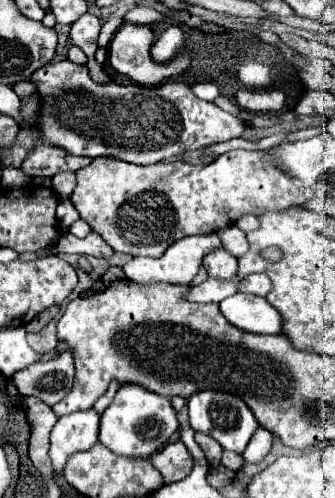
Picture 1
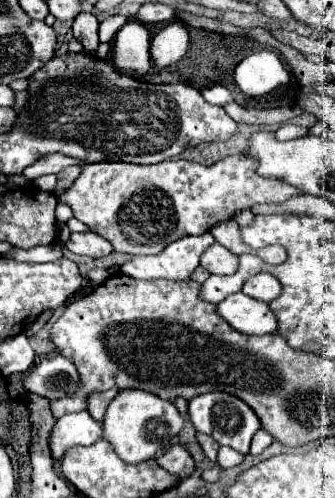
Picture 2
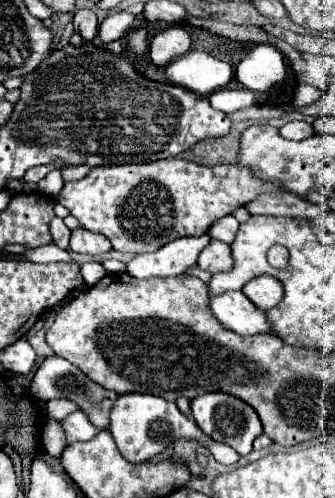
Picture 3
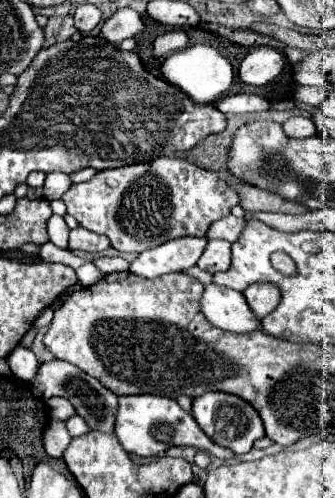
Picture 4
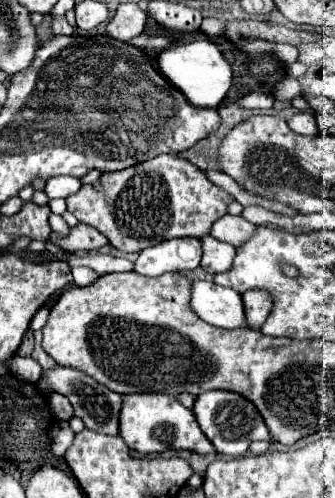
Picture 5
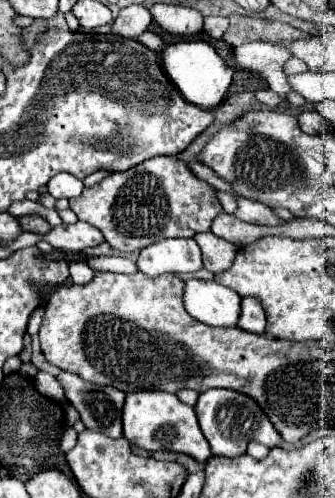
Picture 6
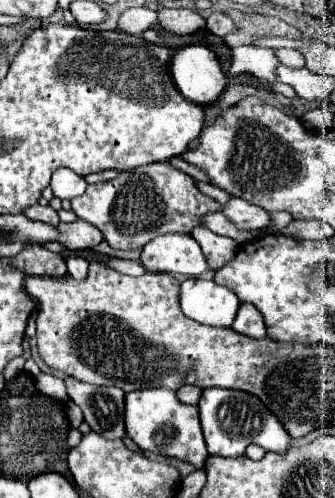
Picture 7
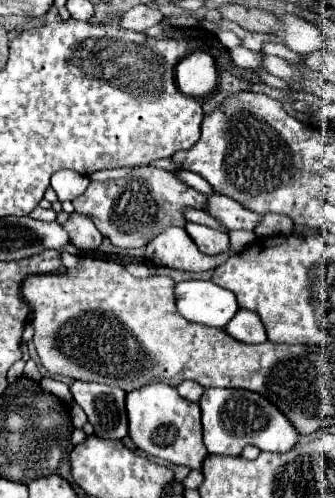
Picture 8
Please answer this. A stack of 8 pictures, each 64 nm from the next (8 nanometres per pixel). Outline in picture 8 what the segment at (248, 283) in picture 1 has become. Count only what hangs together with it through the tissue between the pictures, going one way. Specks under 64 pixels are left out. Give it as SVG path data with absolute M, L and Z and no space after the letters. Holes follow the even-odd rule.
M240 308L236 312L236 316L226 326L226 332L246 344L266 342L266 332L264 332L264 324L262 324L260 316L256 316L256 312L246 310L246 308Z

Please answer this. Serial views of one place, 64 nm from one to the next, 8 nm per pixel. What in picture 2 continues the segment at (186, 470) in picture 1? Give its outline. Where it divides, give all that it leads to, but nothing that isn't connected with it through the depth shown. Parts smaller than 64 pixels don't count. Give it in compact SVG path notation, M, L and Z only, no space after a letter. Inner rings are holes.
M180 444L168 448L162 456L156 458L156 462L160 464L160 468L164 468L180 480L188 478L194 472L194 460L188 450Z

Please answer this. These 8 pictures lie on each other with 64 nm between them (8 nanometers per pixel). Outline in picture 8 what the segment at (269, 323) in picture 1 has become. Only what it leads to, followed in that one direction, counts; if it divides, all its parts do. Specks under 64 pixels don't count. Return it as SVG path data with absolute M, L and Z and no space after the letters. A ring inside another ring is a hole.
M188 280L176 284L178 312L190 322L224 328L238 312L236 296L206 280Z

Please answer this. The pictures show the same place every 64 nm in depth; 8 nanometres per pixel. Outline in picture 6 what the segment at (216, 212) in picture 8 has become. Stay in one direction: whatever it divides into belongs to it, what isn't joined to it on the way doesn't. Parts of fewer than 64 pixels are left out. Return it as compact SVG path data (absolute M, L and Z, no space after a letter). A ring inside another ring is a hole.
M238 198L238 210L236 210L234 216L244 220L244 222L264 224L264 226L282 226L282 224L286 224L286 220L280 220L268 206L260 204L260 202L254 202L254 200L246 200L246 198Z

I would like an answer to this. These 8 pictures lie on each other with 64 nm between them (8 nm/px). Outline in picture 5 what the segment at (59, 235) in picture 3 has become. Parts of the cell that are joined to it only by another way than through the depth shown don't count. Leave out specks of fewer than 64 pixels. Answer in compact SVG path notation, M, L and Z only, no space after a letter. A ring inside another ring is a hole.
M51 213L49 216L49 225L52 232L55 232L62 237L67 236L70 231L69 226L66 224L62 216L54 213Z

